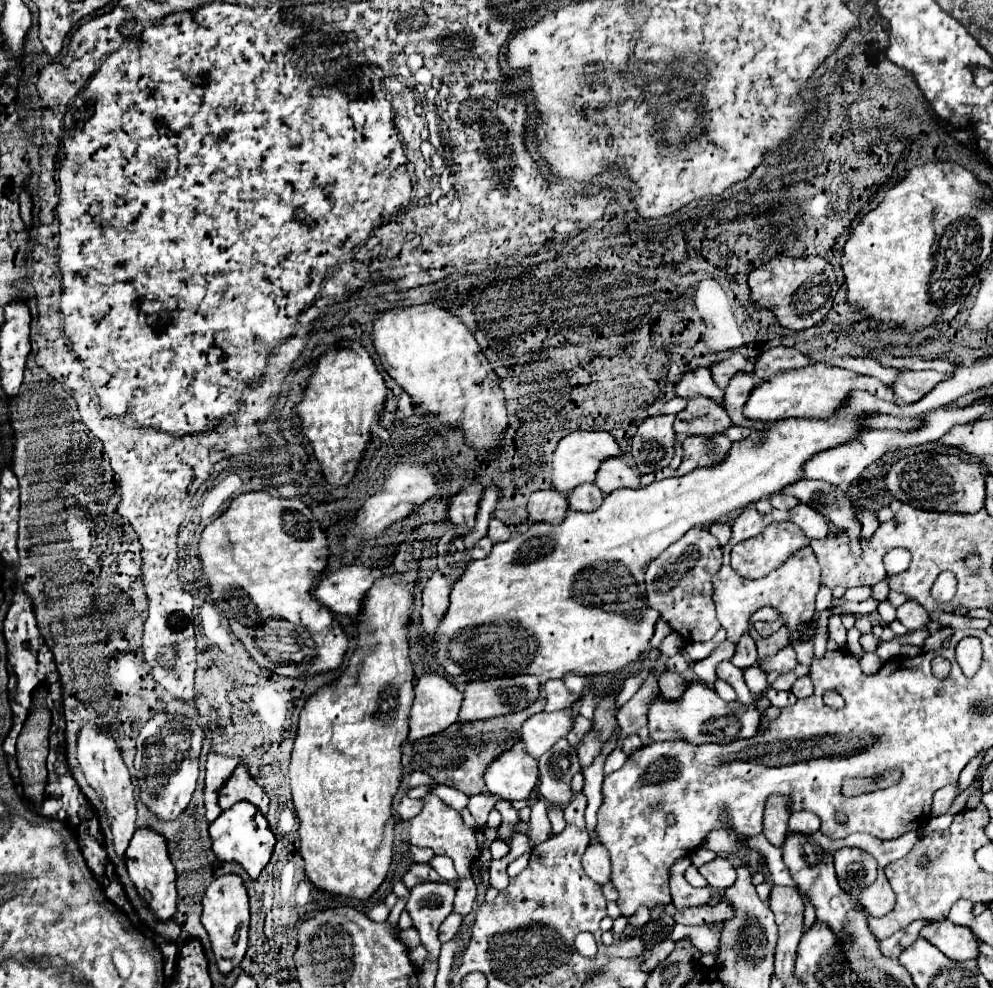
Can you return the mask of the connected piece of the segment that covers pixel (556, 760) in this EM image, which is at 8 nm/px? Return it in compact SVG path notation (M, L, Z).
M554 747L550 753L540 757L540 795L550 801L550 805L566 805L572 801L570 779L582 769L574 749L562 753Z

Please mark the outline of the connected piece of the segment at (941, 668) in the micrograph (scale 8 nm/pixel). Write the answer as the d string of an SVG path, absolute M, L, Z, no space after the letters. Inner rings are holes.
M934 657L934 659L932 659L932 673L934 673L936 677L944 679L944 677L950 673L950 663L948 663L948 659L944 659L944 657Z

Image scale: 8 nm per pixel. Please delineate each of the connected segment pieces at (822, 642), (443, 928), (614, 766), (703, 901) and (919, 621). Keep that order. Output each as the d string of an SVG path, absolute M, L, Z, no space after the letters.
M822 611L820 617L818 617L818 629L816 629L816 637L814 637L814 651L818 657L824 655L826 651L826 643L828 643L828 617L830 617L830 611Z
M450 913L448 917L446 917L446 921L440 925L440 935L438 935L438 939L440 939L440 943L446 943L446 941L450 941L450 939L454 939L456 937L456 933L458 933L458 929L460 929L460 925L462 925L462 915L458 915L458 913Z
M614 749L614 751L608 755L608 759L606 759L606 765L604 765L604 775L618 771L618 769L624 765L624 761L626 761L624 751L622 751L622 749Z
M672 867L670 873L670 889L672 889L672 905L676 909L688 909L698 905L708 905L710 901L710 889L696 889L684 879L684 871L678 867Z
M906 601L904 605L900 605L898 607L898 621L906 627L906 629L916 629L916 627L920 627L920 625L924 625L924 623L930 623L930 617L928 617L928 613L926 613L926 609L920 605L920 603L916 603L916 601Z

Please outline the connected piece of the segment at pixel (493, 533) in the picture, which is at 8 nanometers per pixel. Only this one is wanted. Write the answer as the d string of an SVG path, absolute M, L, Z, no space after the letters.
M492 519L490 521L490 529L488 529L488 537L492 539L492 543L500 543L506 541L510 537L510 529L500 521L500 519Z

